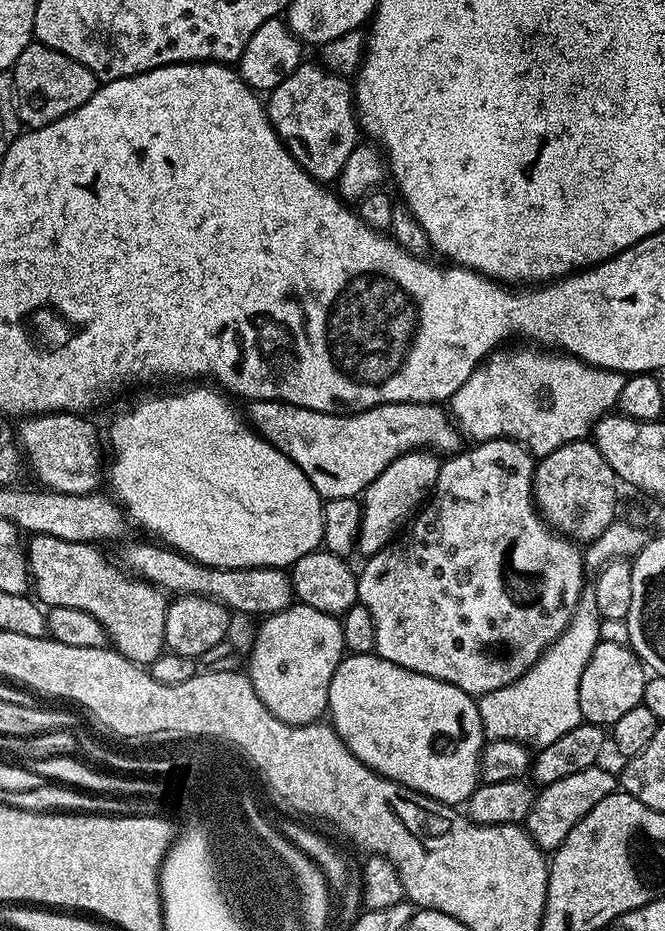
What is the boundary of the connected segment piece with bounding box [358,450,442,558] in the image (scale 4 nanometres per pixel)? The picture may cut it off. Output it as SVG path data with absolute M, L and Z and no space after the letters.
M428 450L407 452L399 456L394 462L390 462L390 466L386 466L386 470L382 470L382 474L378 474L378 478L374 478L374 482L370 482L370 486L362 493L362 522L360 523L358 541L358 552L361 552L361 557L367 558L376 552L381 552L386 545L396 539L401 529L417 515L418 509L425 503L426 493L436 486L441 463L441 457Z

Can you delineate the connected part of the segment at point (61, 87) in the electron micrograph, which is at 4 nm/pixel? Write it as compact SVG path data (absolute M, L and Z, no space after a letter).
M39 42L28 44L26 50L18 54L10 75L16 95L16 115L21 125L29 129L41 128L70 114L87 102L98 87L96 76L89 68L82 66L82 62L74 62L74 58Z

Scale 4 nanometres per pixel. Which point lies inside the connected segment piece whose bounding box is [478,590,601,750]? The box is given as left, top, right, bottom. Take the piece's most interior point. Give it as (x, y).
(534, 710)

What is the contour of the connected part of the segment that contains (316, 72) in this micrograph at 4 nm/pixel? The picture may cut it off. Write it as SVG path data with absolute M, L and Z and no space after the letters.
M301 62L278 86L267 93L268 117L280 141L317 182L332 182L340 175L350 150L358 143L358 113L354 88L345 77L331 72L320 62Z

